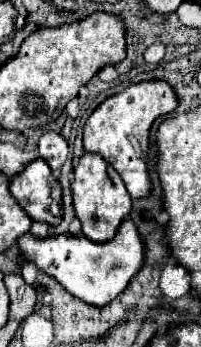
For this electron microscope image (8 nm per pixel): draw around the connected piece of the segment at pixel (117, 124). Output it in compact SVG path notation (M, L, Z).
M149 80L131 84L123 92L107 98L87 118L83 128L85 150L101 154L117 170L131 198L147 196L151 188L145 164L145 156L149 150L149 128L159 116L173 112L177 106L179 106L177 94L165 80Z

